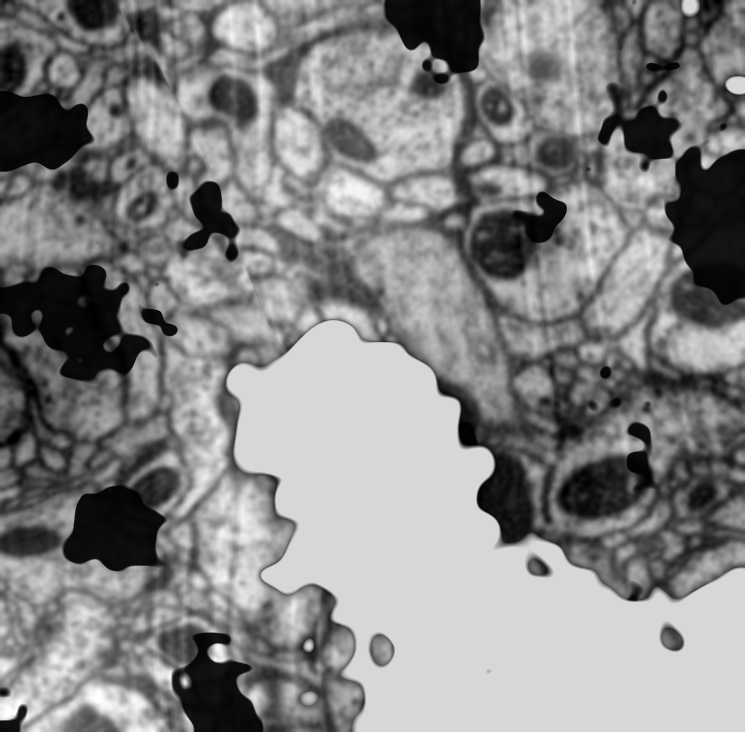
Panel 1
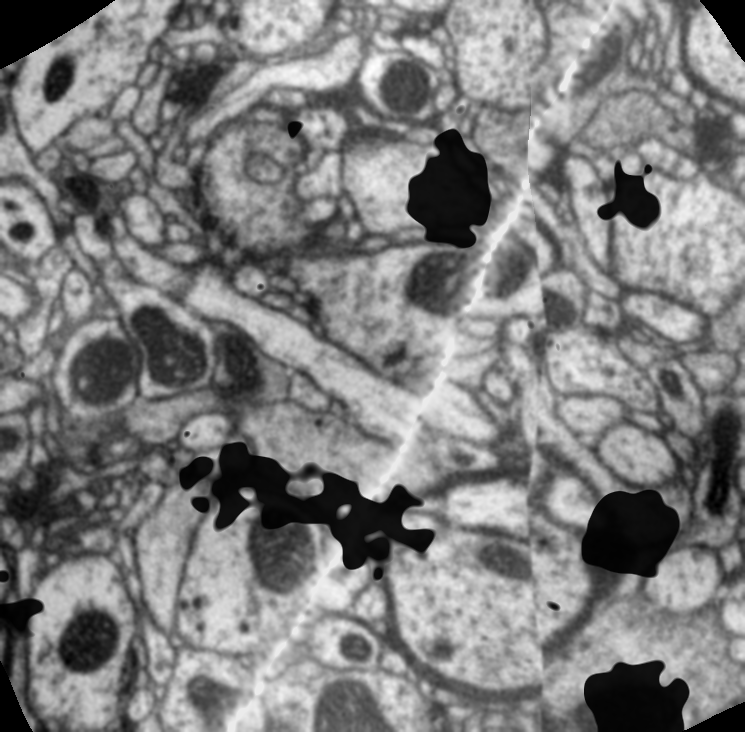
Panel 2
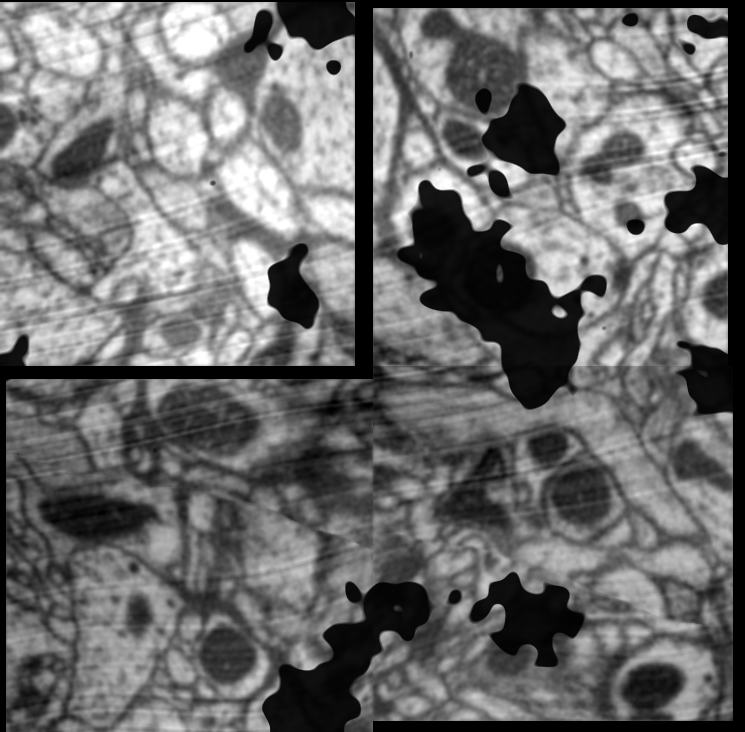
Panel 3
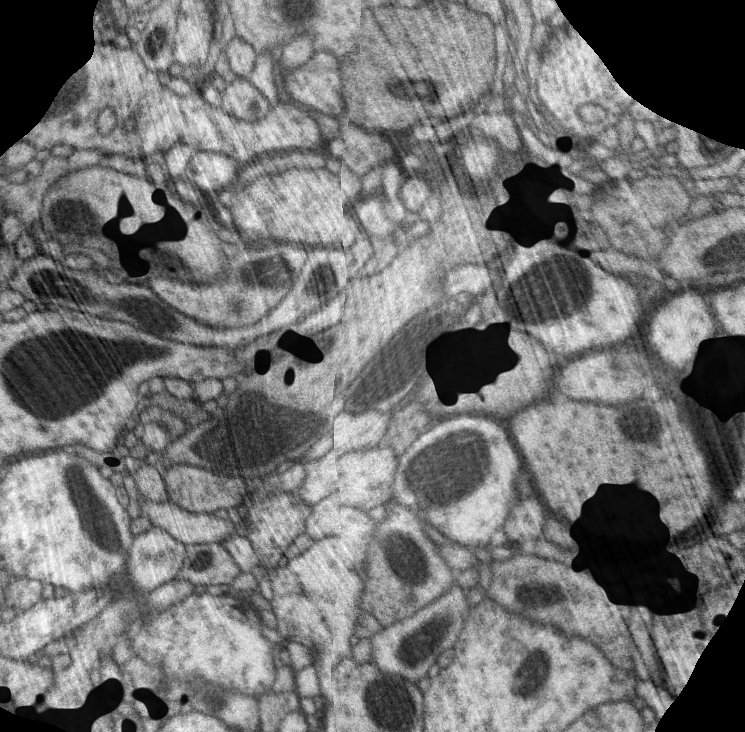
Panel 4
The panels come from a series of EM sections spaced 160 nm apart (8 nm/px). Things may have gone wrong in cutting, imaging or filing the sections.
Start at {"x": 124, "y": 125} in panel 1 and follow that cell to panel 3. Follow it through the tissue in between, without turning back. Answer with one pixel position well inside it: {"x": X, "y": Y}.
{"x": 55, "y": 97}

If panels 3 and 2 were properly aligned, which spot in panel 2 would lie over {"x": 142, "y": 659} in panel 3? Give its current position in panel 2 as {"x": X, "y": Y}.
{"x": 468, "y": 37}

